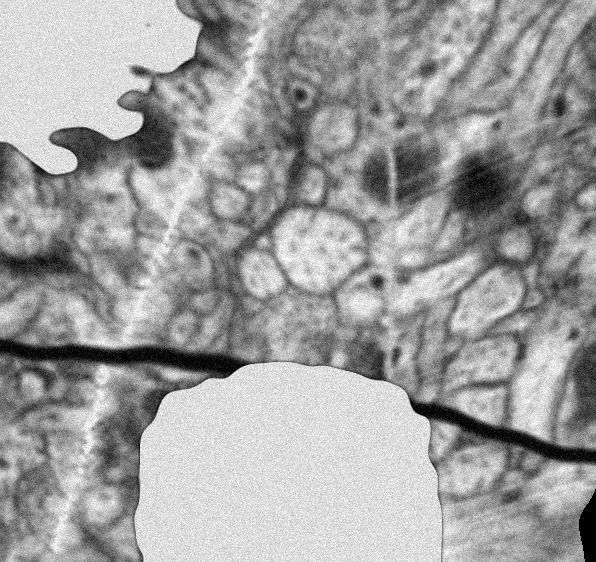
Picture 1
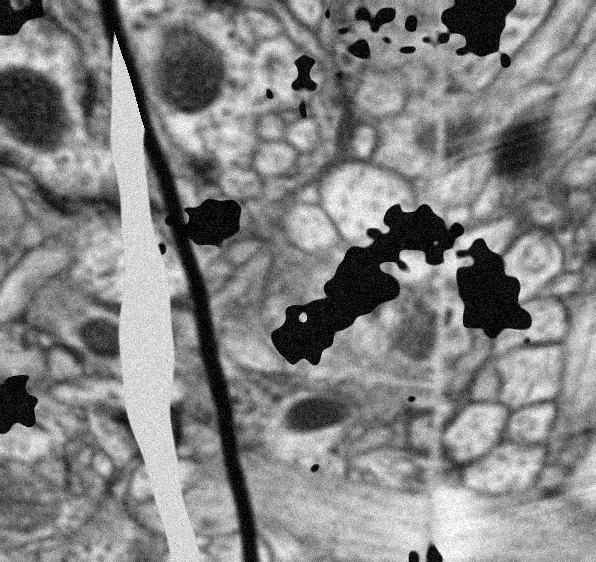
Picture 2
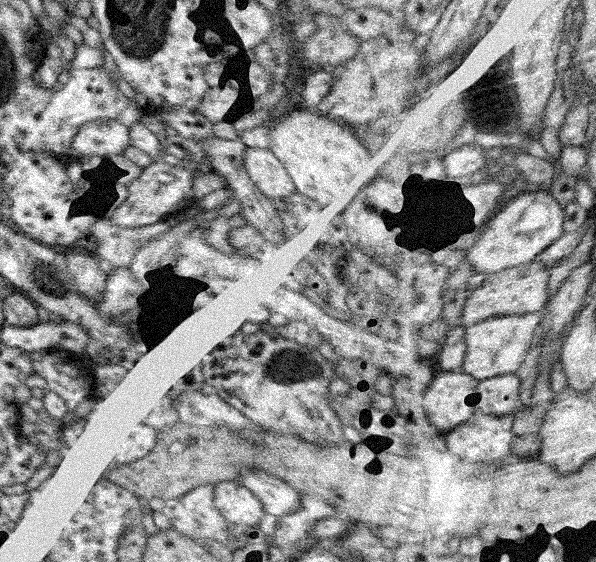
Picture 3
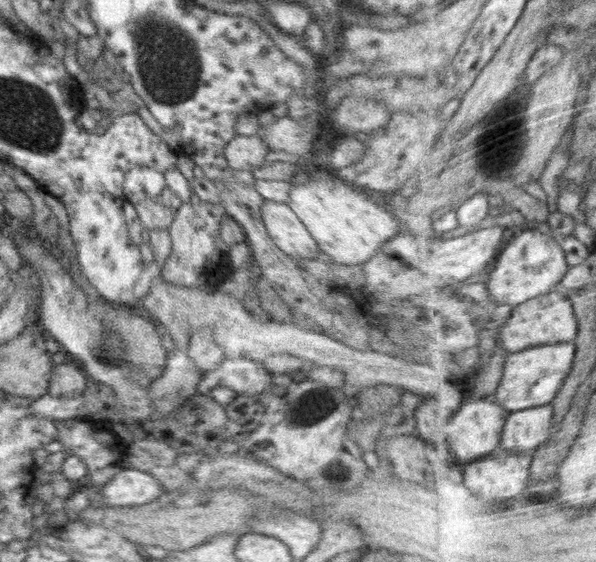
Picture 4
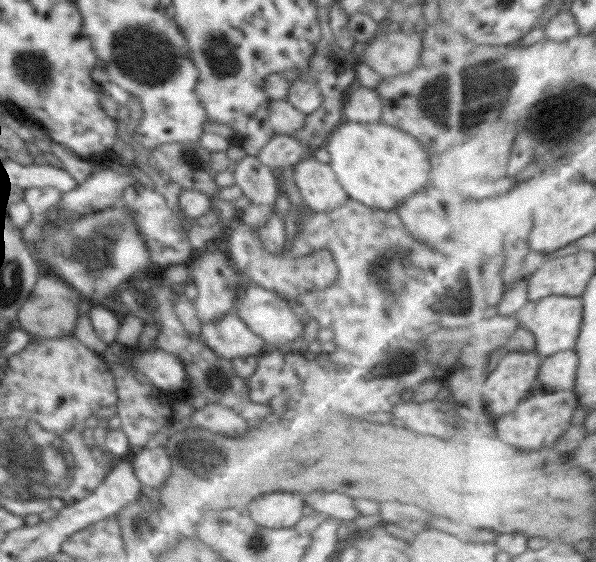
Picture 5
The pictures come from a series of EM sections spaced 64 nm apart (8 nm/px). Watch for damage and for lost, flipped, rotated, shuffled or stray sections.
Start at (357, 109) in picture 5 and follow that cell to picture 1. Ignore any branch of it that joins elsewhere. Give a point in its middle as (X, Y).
(312, 189)

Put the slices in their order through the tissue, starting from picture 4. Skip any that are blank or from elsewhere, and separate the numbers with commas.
4, 3, 2, 1, 5

